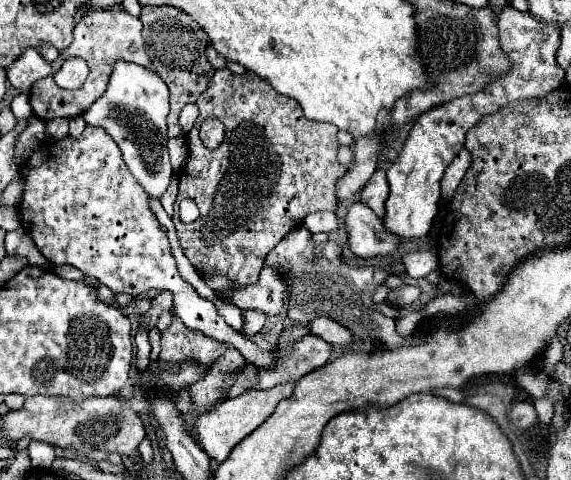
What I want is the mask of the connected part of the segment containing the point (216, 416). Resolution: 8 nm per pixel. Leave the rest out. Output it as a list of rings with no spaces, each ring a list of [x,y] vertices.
[[[290,379],[286,383],[280,383],[272,389],[262,389],[262,391],[246,391],[234,399],[224,399],[216,409],[208,411],[208,413],[202,413],[198,419],[196,419],[196,439],[200,443],[200,447],[212,457],[216,459],[218,463],[222,463],[230,451],[242,441],[246,439],[256,427],[260,427],[276,409],[276,405],[282,401],[282,399],[288,399],[292,393],[294,393],[294,387],[296,387],[296,381]]]

